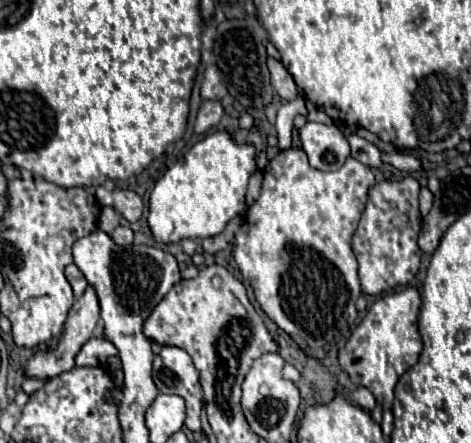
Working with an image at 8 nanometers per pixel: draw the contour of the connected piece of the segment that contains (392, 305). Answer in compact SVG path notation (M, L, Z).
M413 287L377 299L359 323L359 327L353 331L345 349L339 353L339 363L347 371L351 381L375 393L383 409L391 409L399 377L417 363L419 353L423 349L421 335L417 329L419 307L421 297Z

